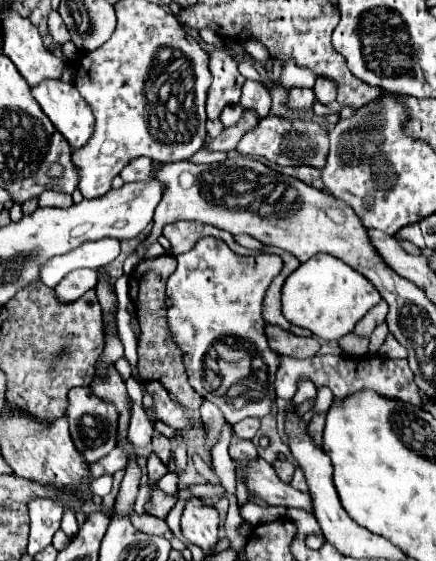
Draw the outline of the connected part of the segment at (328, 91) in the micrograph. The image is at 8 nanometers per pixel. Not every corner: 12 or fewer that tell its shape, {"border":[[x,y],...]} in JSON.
{"border":[[317,77],[313,91],[323,105],[333,103],[337,85]]}

